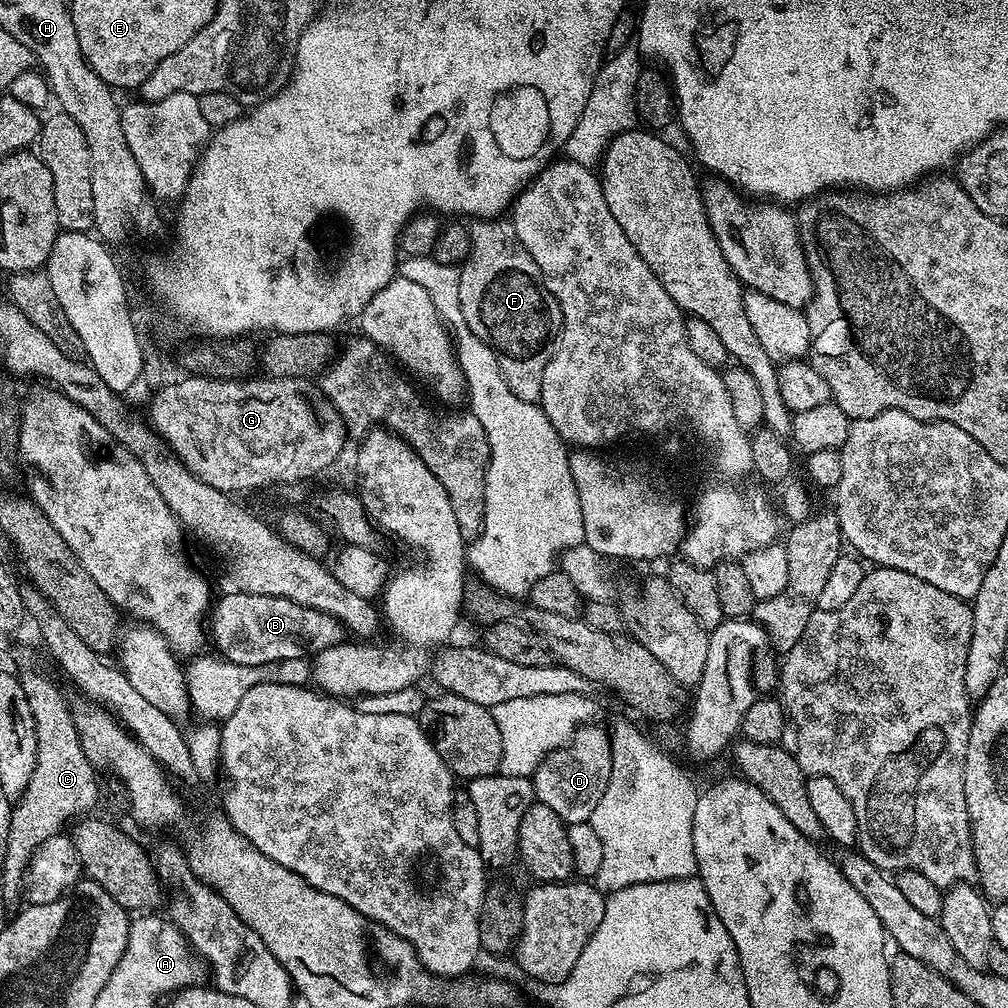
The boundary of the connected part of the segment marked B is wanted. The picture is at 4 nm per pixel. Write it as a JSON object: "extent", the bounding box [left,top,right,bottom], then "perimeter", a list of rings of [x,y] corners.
{"extent":[210,594,345,666],"perimeter":[[[266,594],[223,595],[210,612],[211,641],[213,638],[223,659],[242,666],[259,666],[282,659],[315,658],[322,650],[345,643],[344,634],[345,624],[338,622],[338,618],[299,605],[290,598]]]}

